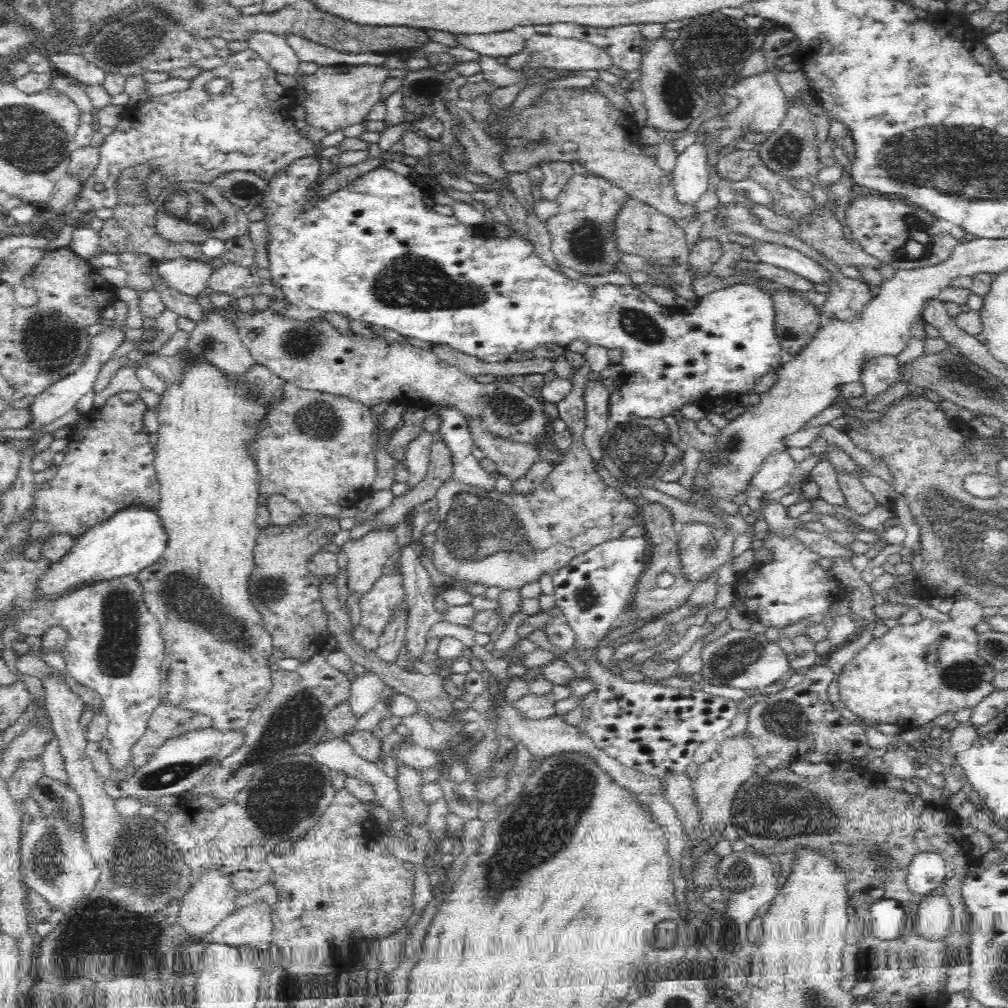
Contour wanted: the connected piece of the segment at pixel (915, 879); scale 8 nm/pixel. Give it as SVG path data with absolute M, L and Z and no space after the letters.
M920 851L908 863L905 881L912 892L928 896L928 892L940 888L945 876L944 858L935 852Z

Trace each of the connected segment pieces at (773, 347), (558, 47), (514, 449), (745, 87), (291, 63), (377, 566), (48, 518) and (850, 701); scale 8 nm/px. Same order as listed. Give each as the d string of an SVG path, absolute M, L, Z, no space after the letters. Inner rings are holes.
M315 155L297 158L294 162L283 166L268 180L263 190L262 200L259 202L264 212L264 224L266 224L266 252L268 256L268 272L274 285L280 285L282 294L286 298L286 304L280 308L278 303L272 307L275 316L285 320L297 320L316 324L327 322L326 314L338 314L350 322L362 322L370 328L388 328L396 330L402 336L416 338L422 342L430 342L436 345L448 345L463 352L481 358L488 362L498 362L508 359L511 353L532 352L534 348L542 346L547 348L548 343L560 343L567 346L570 342L580 341L588 346L601 346L608 350L620 349L622 372L618 379L623 383L619 390L609 394L609 424L622 425L630 423L634 419L662 419L664 416L673 416L679 412L679 408L692 399L700 403L702 398L710 395L715 400L736 400L742 395L749 394L751 384L754 384L761 376L770 373L780 364L782 348L774 330L773 302L764 290L748 284L728 285L725 289L716 290L698 298L693 310L689 313L670 314L670 308L658 305L646 293L636 289L632 285L619 286L606 283L602 286L590 286L586 283L572 280L570 277L546 266L536 253L530 242L511 237L507 240L498 240L494 237L481 235L478 229L472 226L460 224L453 216L441 216L434 210L427 209L422 201L425 189L414 186L409 177L390 170L386 165L379 166L362 176L357 176L346 186L335 190L327 195L322 195L322 179L325 174L319 165L319 158Z
M533 34L526 40L528 48L524 52L514 54L506 60L506 65L512 69L548 68L554 70L608 70L612 66L612 57L606 49L598 48L593 44L570 38L558 38L551 35Z
M469 418L468 421L476 447L483 452L483 456L497 465L497 473L506 476L510 482L522 479L527 471L537 462L539 452L529 444L514 443L512 441L498 441L482 429L478 419Z
M771 68L755 76L746 76L746 78L738 79L731 93L739 101L738 107L733 109L732 114L720 116L720 118L713 116L705 119L696 131L685 133L680 139L671 141L670 143L674 146L677 154L682 153L686 147L695 144L698 134L704 132L704 130L716 130L717 127L727 128L737 126L744 130L772 133L781 125L781 122L787 115L788 98L784 94L784 90L780 88L780 82L778 82L776 72L771 70Z
M255 33L248 40L249 49L266 62L277 74L298 76L299 58L285 38L269 33Z
M395 530L368 532L360 540L347 541L342 550L348 555L346 566L346 590L348 594L364 596L383 576L382 570L387 560L397 550Z
M118 394L112 396L104 406L81 414L80 421L72 427L67 437L69 444L65 450L64 461L56 474L40 484L34 483L32 516L29 516L27 529L23 530L21 542L23 546L32 546L34 542L48 540L52 536L67 534L72 538L82 536L97 523L106 522L122 510L131 507L144 507L155 512L160 500L160 484L155 467L156 454L148 437L150 432L144 425L144 414L150 407L140 399L140 396L131 404L124 404Z
M964 597L955 600L947 621L934 622L924 618L918 624L890 628L884 635L872 639L844 665L838 674L839 700L866 722L894 724L901 731L928 724L946 712L955 714L964 708L971 709L994 690L992 682L996 675L975 651L977 632L974 627L982 618L983 606L976 599Z

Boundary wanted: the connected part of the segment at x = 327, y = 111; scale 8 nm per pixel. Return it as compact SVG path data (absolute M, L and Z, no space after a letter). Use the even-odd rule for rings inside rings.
M332 65L320 66L314 74L300 74L302 90L306 98L302 102L304 122L308 128L323 130L325 134L334 134L348 126L366 121L366 114L380 102L382 85L388 78L388 69L370 65Z

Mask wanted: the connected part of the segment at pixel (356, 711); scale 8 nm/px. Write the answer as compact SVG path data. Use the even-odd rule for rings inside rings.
M366 670L355 676L350 686L351 693L347 703L356 721L364 718L378 704L385 685L383 680L371 671Z

